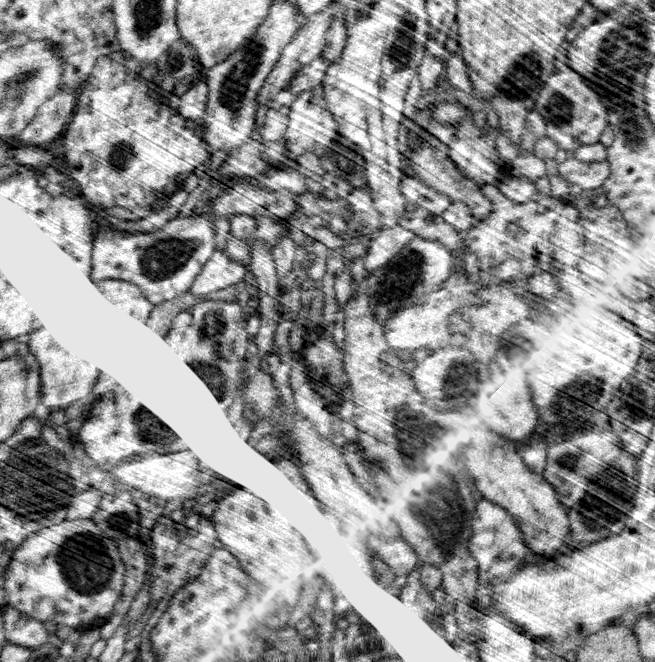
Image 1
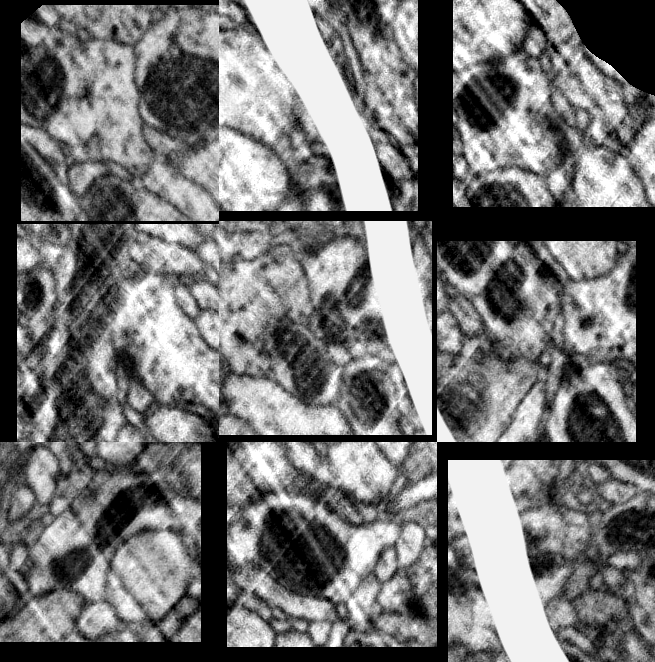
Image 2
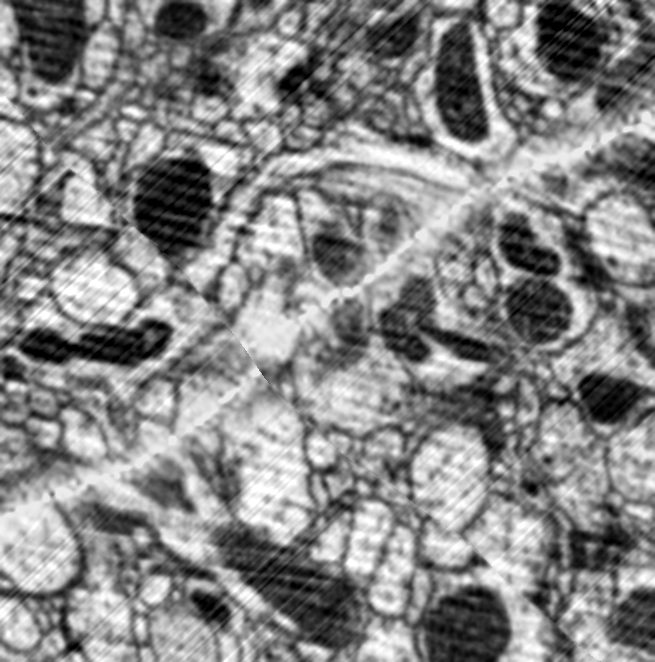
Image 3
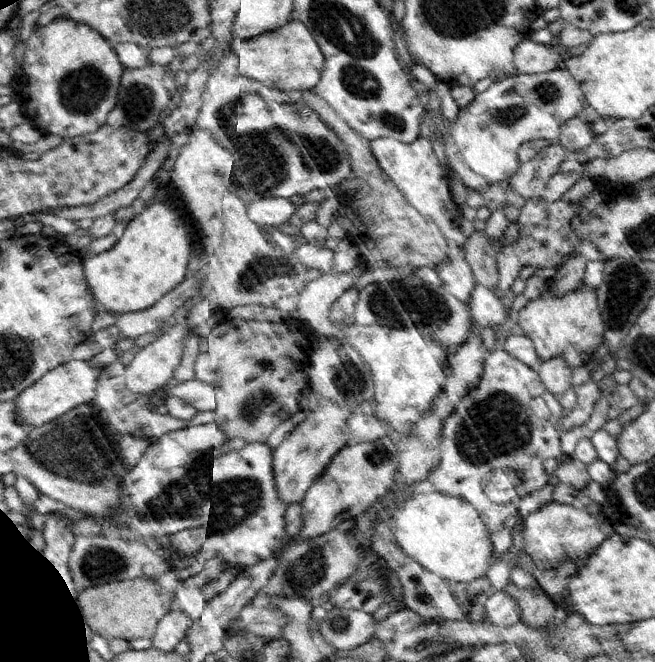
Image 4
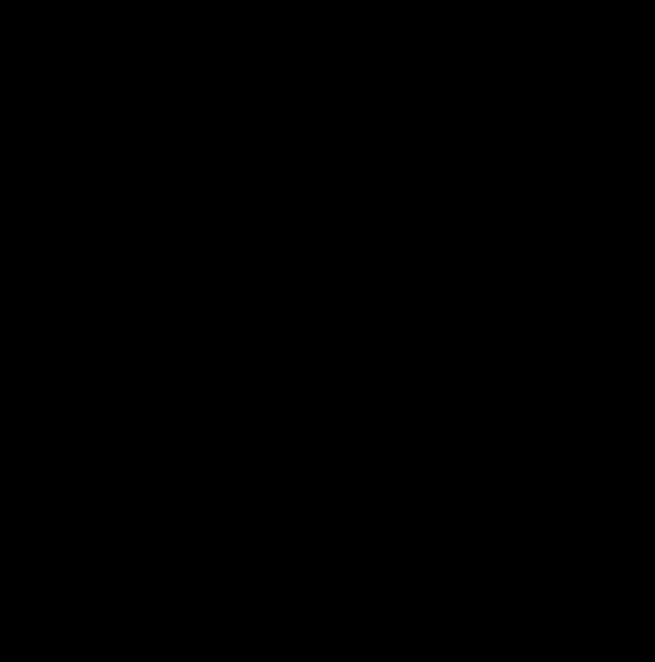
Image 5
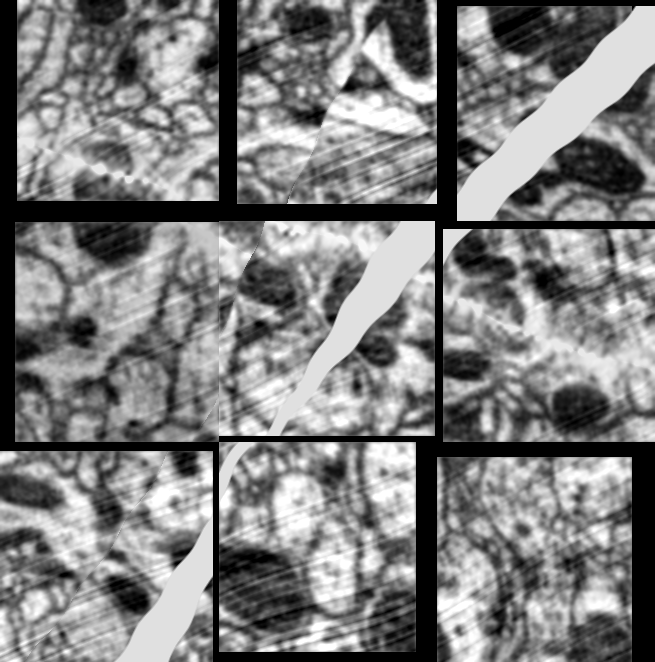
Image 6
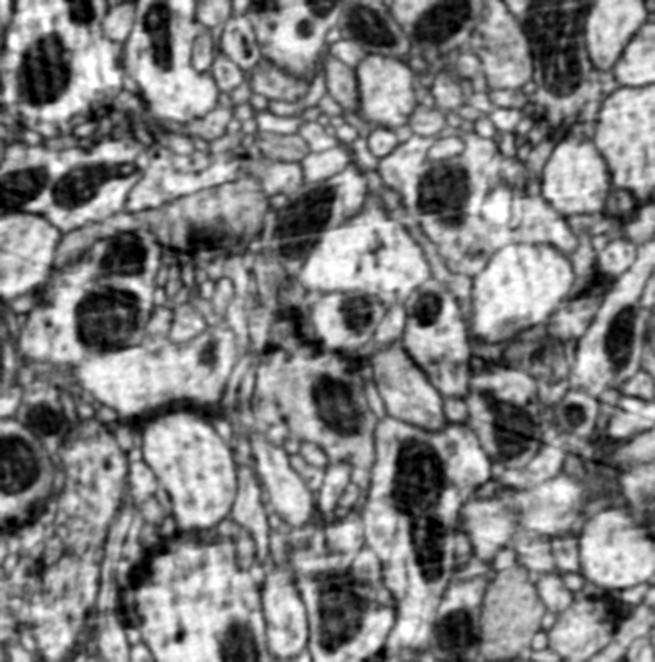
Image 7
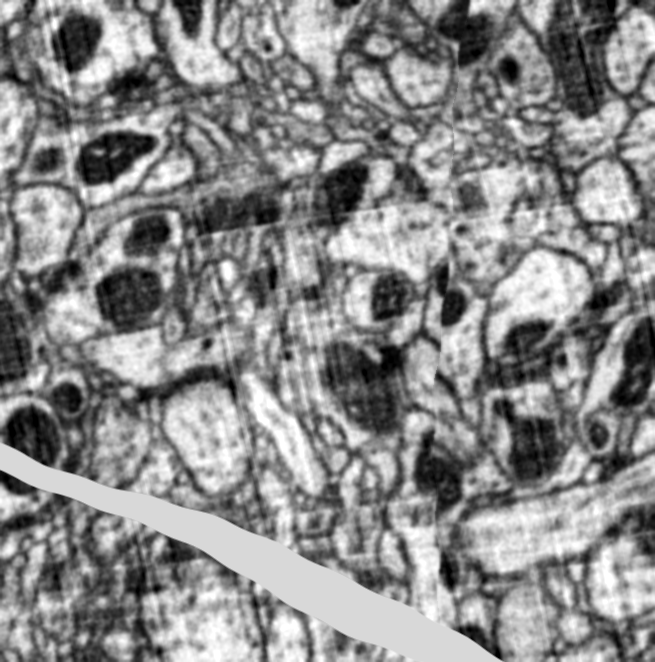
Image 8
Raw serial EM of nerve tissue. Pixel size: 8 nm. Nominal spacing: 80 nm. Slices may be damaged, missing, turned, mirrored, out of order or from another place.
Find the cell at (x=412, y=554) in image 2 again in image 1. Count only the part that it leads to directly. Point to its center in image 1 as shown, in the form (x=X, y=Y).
(x=390, y=242)

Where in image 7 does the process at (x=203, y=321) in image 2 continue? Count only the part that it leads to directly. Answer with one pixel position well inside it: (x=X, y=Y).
(x=337, y=476)

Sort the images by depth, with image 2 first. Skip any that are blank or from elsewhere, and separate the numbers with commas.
2, 3, 6, 4, 7, 8, 1

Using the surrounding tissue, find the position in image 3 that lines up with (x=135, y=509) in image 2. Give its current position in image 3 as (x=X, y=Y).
(x=123, y=342)

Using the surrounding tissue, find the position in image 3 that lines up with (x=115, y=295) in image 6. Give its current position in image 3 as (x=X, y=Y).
(x=193, y=302)

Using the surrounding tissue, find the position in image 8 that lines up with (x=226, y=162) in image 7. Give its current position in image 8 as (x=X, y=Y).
(x=252, y=142)

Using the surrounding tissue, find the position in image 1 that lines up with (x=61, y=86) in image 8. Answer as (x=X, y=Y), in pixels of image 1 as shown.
(x=112, y=197)

